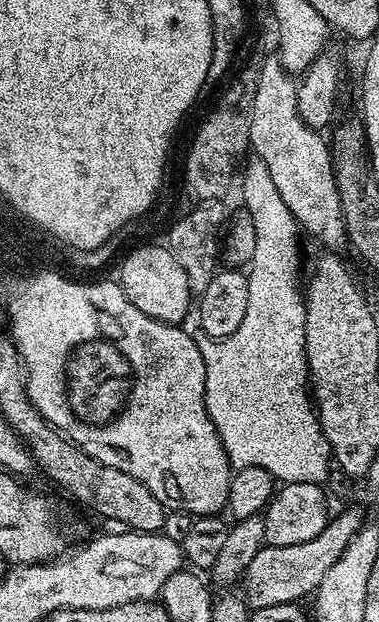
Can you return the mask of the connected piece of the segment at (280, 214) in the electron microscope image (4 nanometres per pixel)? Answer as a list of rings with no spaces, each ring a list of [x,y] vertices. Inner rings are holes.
[[[252,156],[243,163],[242,174],[243,170],[244,179],[241,180],[240,178],[238,182],[238,188],[240,184],[240,194],[244,197],[242,206],[243,209],[247,210],[250,220],[254,220],[254,233],[258,236],[258,241],[256,241],[254,247],[254,256],[246,267],[248,283],[250,284],[250,296],[246,307],[246,317],[242,320],[238,332],[234,332],[225,338],[214,338],[200,342],[202,360],[206,364],[206,396],[204,397],[204,403],[208,409],[210,420],[214,420],[214,428],[226,448],[226,456],[236,470],[266,468],[266,472],[270,472],[277,483],[280,484],[285,482],[318,482],[324,484],[327,483],[328,465],[331,467],[334,459],[330,444],[320,427],[320,420],[316,417],[315,409],[310,405],[308,361],[304,355],[306,352],[306,308],[304,307],[301,283],[299,281],[296,283],[296,273],[300,270],[300,262],[296,259],[296,241],[302,238],[302,231],[297,226],[290,208],[286,208],[285,202],[282,201],[282,196],[278,196],[278,188],[274,188],[274,180],[270,176],[270,171],[266,168],[266,163],[261,158]]]

